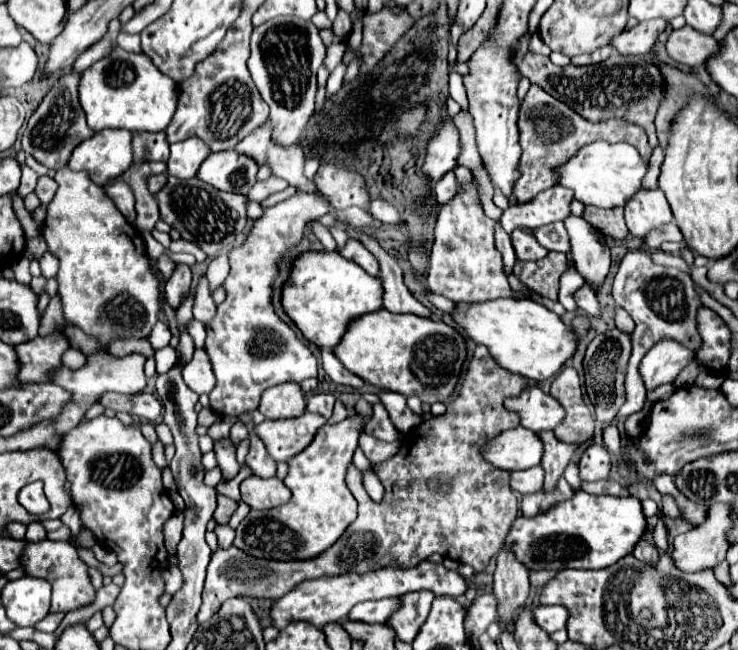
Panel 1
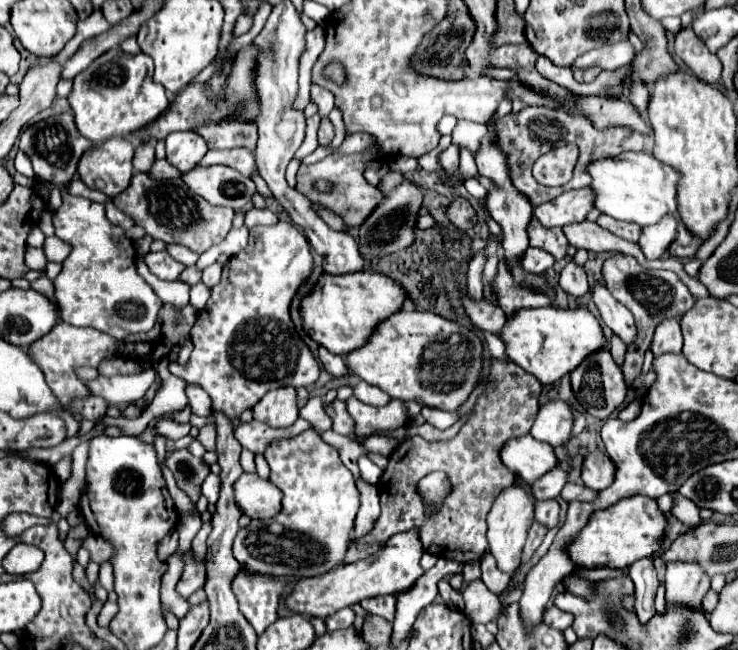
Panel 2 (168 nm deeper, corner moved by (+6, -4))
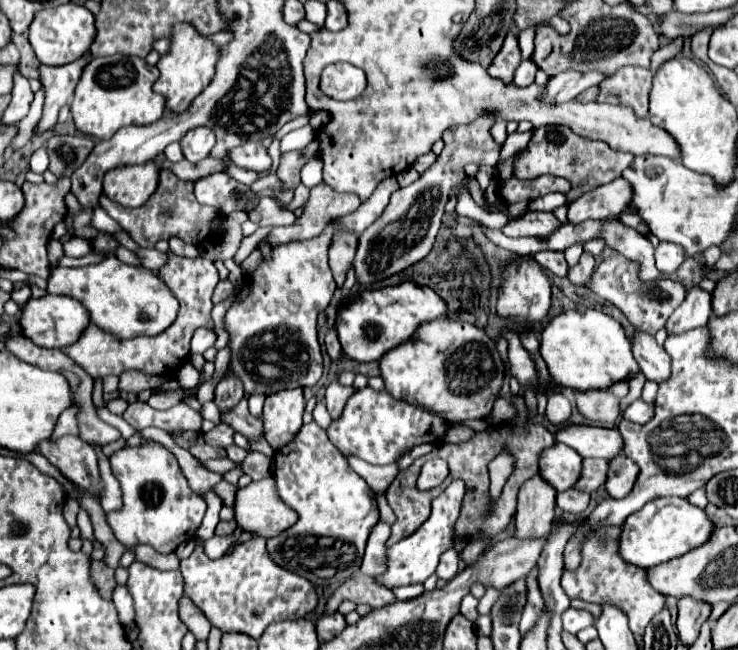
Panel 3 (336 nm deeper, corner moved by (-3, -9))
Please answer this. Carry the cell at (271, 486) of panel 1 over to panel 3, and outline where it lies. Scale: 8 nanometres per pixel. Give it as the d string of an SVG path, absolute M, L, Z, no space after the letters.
M273 478L251 482L235 494L235 522L243 532L273 538L297 522L295 510L283 504L275 492Z

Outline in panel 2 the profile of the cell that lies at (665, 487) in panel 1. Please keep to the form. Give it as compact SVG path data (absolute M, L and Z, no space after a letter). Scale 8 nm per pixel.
M674 493L674 505L672 505L672 515L688 529L688 527L694 527L694 525L700 525L702 519L700 519L700 513L698 513L698 507L688 501L686 497L682 497L680 493Z

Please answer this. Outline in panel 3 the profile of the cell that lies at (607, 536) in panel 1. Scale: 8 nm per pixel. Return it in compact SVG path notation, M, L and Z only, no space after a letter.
M657 498L625 520L619 552L627 562L641 568L651 568L701 546L707 538L711 538L711 530L715 530L711 518L687 498Z

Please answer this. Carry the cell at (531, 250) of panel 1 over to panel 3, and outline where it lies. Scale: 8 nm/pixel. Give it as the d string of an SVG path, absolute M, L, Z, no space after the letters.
M537 252L533 258L541 268L549 270L551 274L567 276L567 260L563 252Z

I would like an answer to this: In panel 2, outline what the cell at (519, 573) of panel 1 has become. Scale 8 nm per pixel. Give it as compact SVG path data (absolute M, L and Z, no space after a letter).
M512 485L504 489L498 499L494 501L490 513L488 513L488 543L490 543L490 553L496 559L496 565L500 571L514 575L514 569L518 569L522 561L522 545L526 541L526 529L530 521L534 519L534 507L532 507L532 493L524 485Z

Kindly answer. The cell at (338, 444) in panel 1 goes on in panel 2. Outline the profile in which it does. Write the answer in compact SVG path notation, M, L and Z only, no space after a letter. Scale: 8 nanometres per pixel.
M304 431L302 435L294 439L272 443L266 449L266 461L270 465L270 481L284 493L282 511L272 519L278 525L282 525L282 533L280 535L268 533L266 523L254 519L250 521L250 525L238 531L236 541L234 541L234 557L240 561L244 569L254 569L254 573L274 573L278 577L282 575L314 577L314 575L332 571L344 559L346 545L350 541L350 533L354 527L354 517L360 507L354 477L340 461L338 449L324 443L318 433Z

